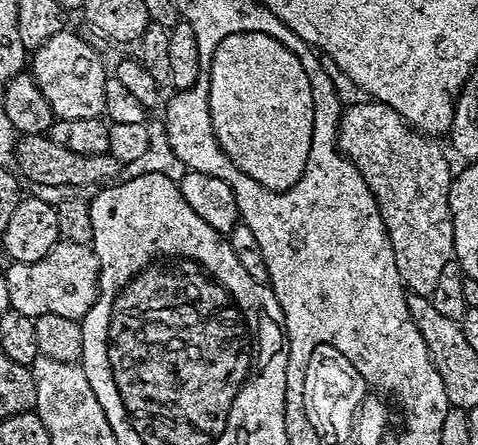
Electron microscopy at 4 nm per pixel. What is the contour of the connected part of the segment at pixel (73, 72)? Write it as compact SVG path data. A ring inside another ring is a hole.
M66 28L51 36L31 58L31 73L47 96L57 118L83 120L99 118L105 113L105 80L107 71L101 58L80 38Z

